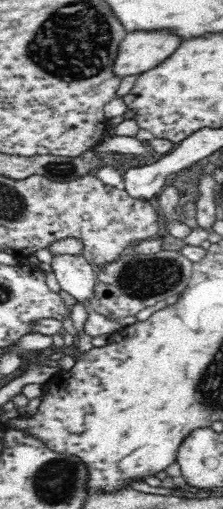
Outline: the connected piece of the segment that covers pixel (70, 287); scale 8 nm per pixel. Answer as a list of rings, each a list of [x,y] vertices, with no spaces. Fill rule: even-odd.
[[[56,255],[51,258],[51,270],[61,289],[68,292],[78,302],[86,302],[95,297],[96,268],[84,257],[76,255]]]

